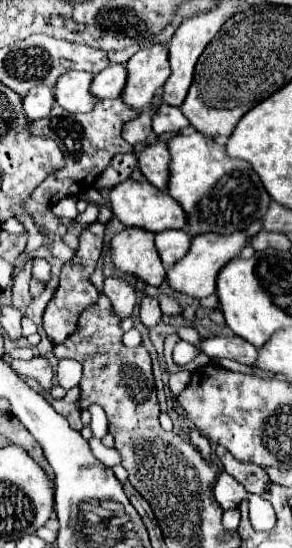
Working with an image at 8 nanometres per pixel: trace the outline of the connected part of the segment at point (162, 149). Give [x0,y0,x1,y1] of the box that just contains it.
[137,142,171,190]

